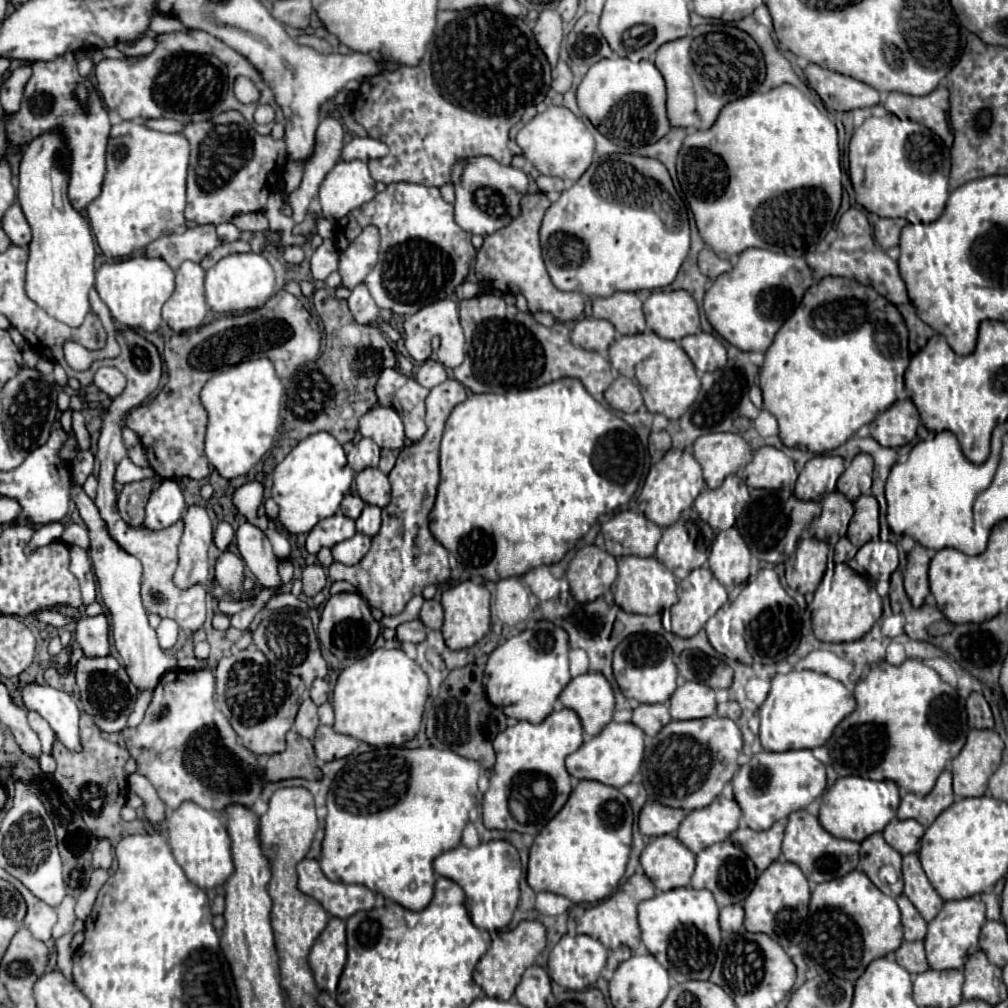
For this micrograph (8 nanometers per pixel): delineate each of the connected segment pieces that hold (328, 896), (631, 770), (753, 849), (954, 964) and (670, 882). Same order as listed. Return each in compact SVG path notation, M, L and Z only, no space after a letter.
M316 859L298 863L298 889L314 897L326 913L338 919L348 919L358 911L370 911L374 907L374 893L368 887L326 879Z
M610 721L602 733L582 743L578 751L566 757L566 769L576 779L594 779L610 787L624 787L638 773L644 755L644 735L632 723L614 723Z
M776 821L766 831L752 831L748 827L740 827L732 833L730 839L734 845L738 845L738 847L742 847L742 851L746 851L746 855L754 861L758 871L764 871L780 855L784 825L786 825L784 821Z
M968 897L960 901L946 901L942 911L928 923L928 935L924 939L926 959L930 969L960 969L966 963L968 949L978 941L980 929L986 923L986 907L980 897Z
M674 835L654 837L640 855L640 865L660 891L686 887L694 873L694 853Z

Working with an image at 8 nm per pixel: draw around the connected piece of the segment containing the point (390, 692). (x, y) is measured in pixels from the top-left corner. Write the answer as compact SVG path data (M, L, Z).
M376 649L338 675L332 693L332 707L336 713L334 731L374 747L404 745L414 739L420 729L426 699L428 677L416 661L402 649Z

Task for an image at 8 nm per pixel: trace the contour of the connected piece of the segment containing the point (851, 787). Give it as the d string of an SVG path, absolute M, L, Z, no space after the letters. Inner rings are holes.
M848 775L840 777L822 795L818 821L830 835L860 843L872 833L882 831L896 817L898 805L900 805L900 795L894 781L872 781L872 779L862 779L858 775Z

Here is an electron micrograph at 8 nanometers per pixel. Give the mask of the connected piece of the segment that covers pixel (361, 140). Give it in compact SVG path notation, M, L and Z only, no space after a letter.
M354 137L350 143L342 147L342 159L344 161L370 161L370 159L380 159L388 153L388 147L384 143L378 143L376 139L370 137Z

